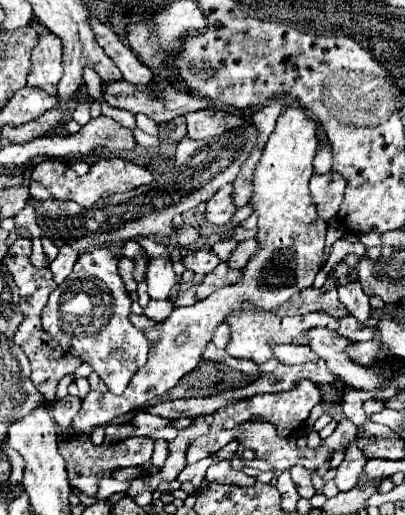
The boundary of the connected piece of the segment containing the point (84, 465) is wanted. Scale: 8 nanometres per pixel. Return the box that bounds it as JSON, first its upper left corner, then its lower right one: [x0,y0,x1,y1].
[58,434,154,498]

